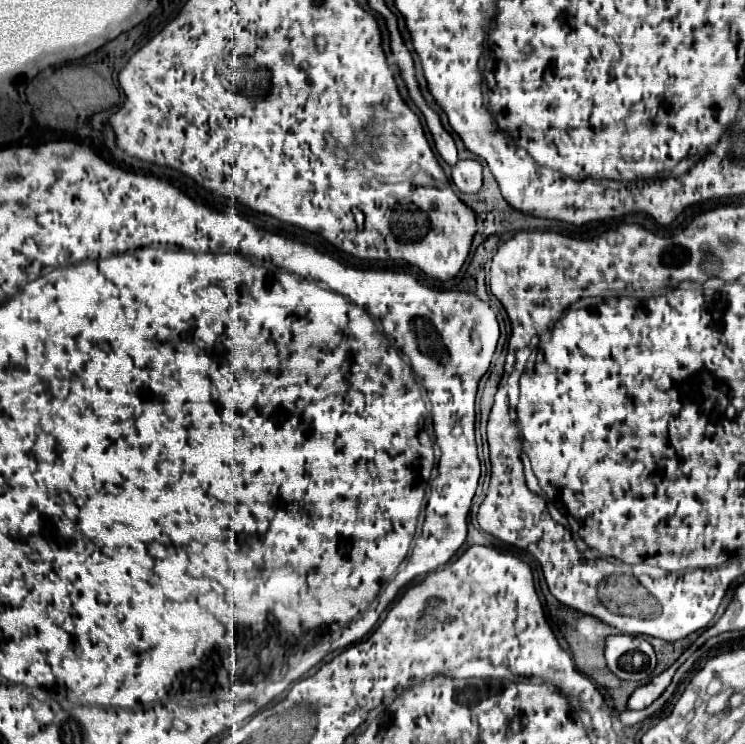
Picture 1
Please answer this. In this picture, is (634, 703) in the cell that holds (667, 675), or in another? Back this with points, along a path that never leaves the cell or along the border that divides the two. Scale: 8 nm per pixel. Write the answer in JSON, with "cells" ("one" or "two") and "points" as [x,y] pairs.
{"cells":"one","points":[[652,690]]}

